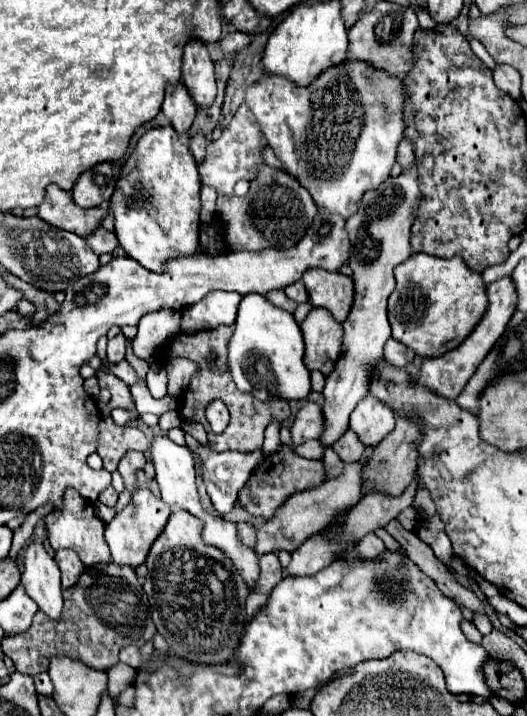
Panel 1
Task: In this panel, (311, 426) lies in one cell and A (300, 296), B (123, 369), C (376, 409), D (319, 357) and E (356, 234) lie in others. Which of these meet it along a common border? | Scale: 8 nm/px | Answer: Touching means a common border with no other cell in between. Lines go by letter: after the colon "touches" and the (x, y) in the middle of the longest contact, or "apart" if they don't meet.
A: apart
B: apart
C: apart
D: apart
E: touches (323, 422)

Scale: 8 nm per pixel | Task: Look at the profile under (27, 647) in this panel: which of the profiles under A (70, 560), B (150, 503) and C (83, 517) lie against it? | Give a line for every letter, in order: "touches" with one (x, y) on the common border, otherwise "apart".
A: touches (77, 582)
B: touches (122, 565)
C: touches (97, 563)

